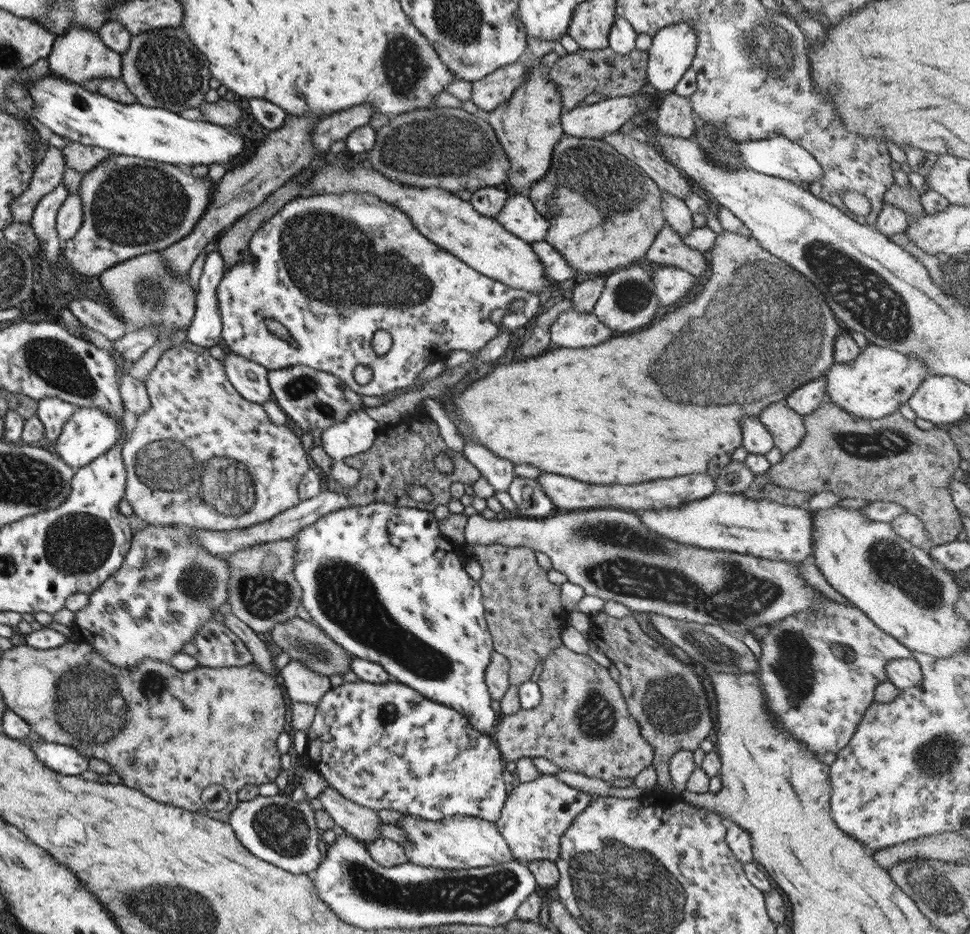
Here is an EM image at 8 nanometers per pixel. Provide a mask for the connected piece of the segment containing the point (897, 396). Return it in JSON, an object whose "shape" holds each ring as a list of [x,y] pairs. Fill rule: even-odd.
{"shape":[[[869,342],[854,360],[849,363],[834,363],[827,370],[826,400],[833,400],[837,407],[857,417],[879,419],[907,404],[928,375],[927,364],[918,357]]]}

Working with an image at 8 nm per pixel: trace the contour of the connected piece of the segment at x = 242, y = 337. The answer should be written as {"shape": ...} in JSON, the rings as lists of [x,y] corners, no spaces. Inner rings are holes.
{"shape":[[[341,192],[340,194],[324,193],[320,195],[306,195],[289,200],[274,216],[266,220],[254,233],[249,242],[249,257],[240,263],[226,268],[222,280],[217,288],[218,312],[220,313],[223,329],[221,332],[225,349],[235,352],[248,360],[252,360],[264,366],[268,370],[280,370],[297,364],[310,366],[322,372],[329,372],[339,376],[340,382],[344,381],[352,390],[364,396],[381,396],[398,388],[406,388],[413,384],[414,380],[422,374],[422,370],[431,362],[442,361],[448,352],[452,350],[467,350],[473,352],[486,346],[490,340],[496,338],[500,331],[516,331],[521,326],[533,322],[540,310],[540,298],[538,293],[528,292],[524,289],[509,287],[507,284],[480,274],[475,268],[468,266],[447,250],[440,248],[431,240],[428,240],[412,224],[407,214],[404,214],[397,206],[380,200],[373,194],[360,192]],[[522,298],[526,302],[524,311],[518,313],[506,313],[502,323],[496,325],[490,319],[492,310],[496,308],[508,308],[513,300]],[[272,318],[280,322],[298,343],[298,347],[290,345],[288,341],[280,339],[266,327],[264,320]],[[376,330],[390,332],[393,343],[388,352],[383,356],[377,356],[372,347],[372,338]],[[358,364],[369,366],[372,369],[372,380],[367,384],[360,385],[353,379],[354,368]]]}

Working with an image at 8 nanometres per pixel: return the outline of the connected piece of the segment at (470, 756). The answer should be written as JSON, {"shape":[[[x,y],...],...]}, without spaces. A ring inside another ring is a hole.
{"shape":[[[362,680],[357,682],[346,681],[340,686],[328,689],[328,692],[320,699],[316,707],[315,717],[306,732],[308,741],[304,754],[310,759],[310,770],[320,773],[320,776],[325,778],[329,786],[334,787],[344,798],[377,811],[384,810],[384,808],[386,810],[397,810],[403,814],[410,814],[434,822],[456,815],[478,817],[491,823],[495,823],[500,818],[501,810],[504,808],[508,796],[504,779],[502,779],[502,771],[505,769],[504,758],[493,738],[474,730],[470,721],[460,712],[456,712],[449,706],[428,700],[413,688],[396,680],[380,684]]]}

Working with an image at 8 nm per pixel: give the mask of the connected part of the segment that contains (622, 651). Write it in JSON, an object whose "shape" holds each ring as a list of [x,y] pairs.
{"shape":[[[603,611],[591,615],[587,637],[614,662],[620,671],[619,687],[628,710],[637,719],[644,740],[654,750],[653,765],[657,782],[672,792],[675,788],[669,773],[669,760],[680,750],[696,751],[703,740],[713,736],[712,710],[702,680],[682,661],[673,657],[656,640],[646,635],[632,615],[619,618]]]}

